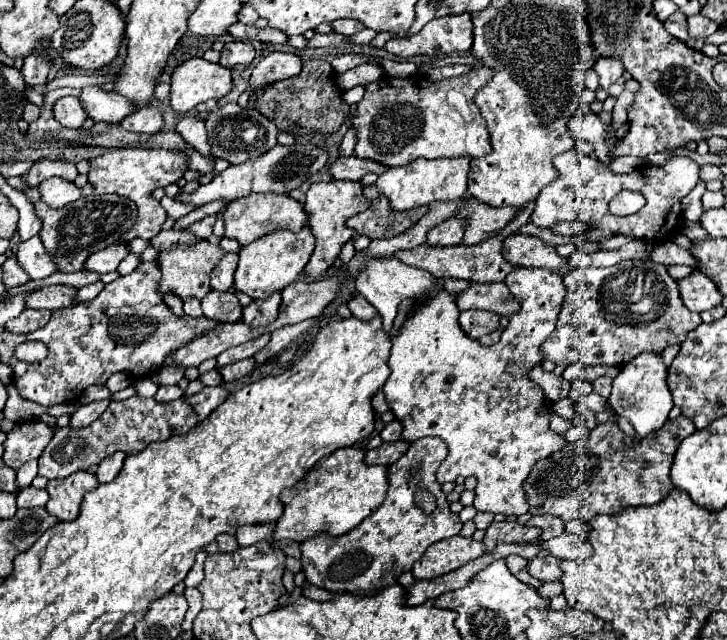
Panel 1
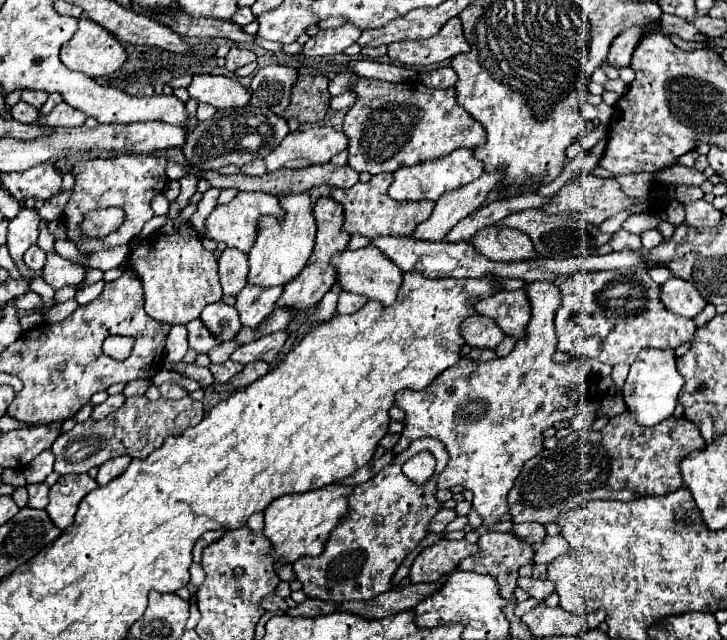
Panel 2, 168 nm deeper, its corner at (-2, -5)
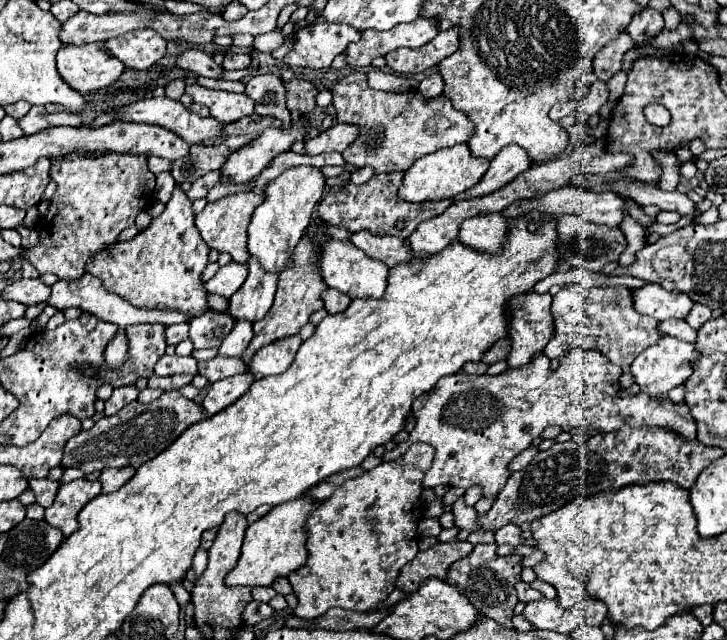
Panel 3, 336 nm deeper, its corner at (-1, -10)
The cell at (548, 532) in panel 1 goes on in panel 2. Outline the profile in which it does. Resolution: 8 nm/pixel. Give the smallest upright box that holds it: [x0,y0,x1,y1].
[512,523,546,545]

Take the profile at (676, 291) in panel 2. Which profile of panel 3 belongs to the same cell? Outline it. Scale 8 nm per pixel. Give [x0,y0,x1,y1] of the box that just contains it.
[633,284,693,322]

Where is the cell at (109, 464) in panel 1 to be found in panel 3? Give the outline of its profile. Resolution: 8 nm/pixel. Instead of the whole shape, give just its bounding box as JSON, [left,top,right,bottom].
[99,466,135,492]

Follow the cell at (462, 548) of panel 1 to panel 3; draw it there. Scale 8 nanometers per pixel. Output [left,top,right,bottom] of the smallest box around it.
[397,542,473,594]

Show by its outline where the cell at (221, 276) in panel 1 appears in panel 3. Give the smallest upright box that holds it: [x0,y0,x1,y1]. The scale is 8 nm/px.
[207,262,247,298]

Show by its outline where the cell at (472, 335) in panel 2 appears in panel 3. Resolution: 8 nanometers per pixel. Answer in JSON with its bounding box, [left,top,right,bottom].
[481,338,509,364]

